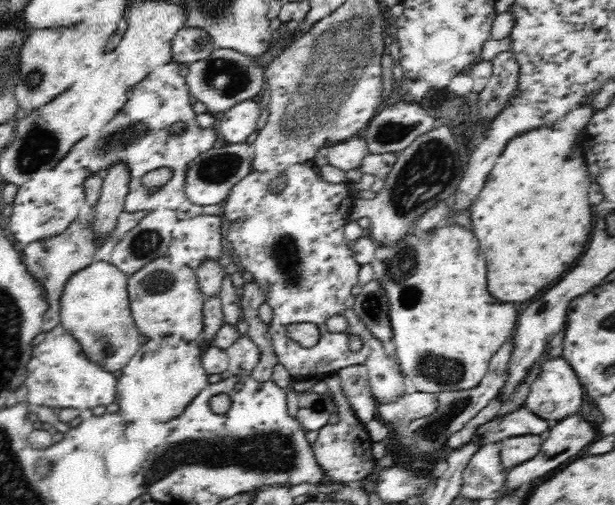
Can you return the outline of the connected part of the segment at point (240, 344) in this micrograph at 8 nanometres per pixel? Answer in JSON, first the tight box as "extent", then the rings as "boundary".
{"extent":[226,334,260,376],"boundary":[[[246,334],[227,348],[226,353],[229,362],[228,371],[235,376],[252,375],[260,360],[260,349]]]}

